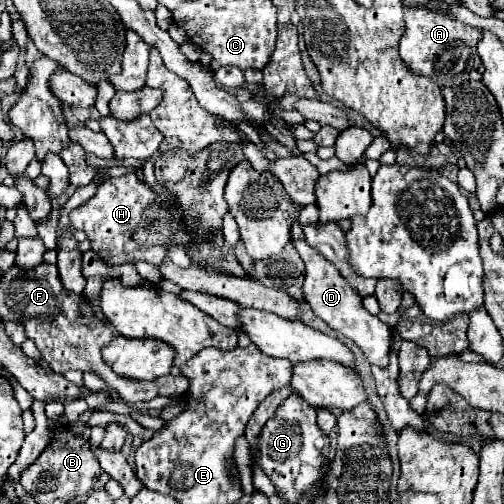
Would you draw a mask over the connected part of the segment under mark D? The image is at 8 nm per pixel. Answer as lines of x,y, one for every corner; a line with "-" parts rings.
297,240
297,242
293,242
293,246
295,246
295,250
299,252
299,256
305,262
303,294
305,294
305,302
311,306
311,310
315,312
315,316
319,316
321,320
325,320
339,334
351,338
365,352
365,356
367,356
367,360
371,364
387,366
387,354
389,354
389,348
391,348
391,332
389,332
389,326
383,324
377,316
371,316
363,308
359,292
313,246
309,246
305,240

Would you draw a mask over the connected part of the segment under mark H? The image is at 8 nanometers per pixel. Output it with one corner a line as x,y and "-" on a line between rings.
127,174
119,178
105,178
99,190
93,198
89,198
85,204
71,210
69,220
75,230
83,230
87,238
91,240
91,250
97,252
105,264
125,264
133,260
145,260
149,264
161,264
167,256
167,250
163,246
141,246
133,238
133,234
139,228
147,228
155,222
155,218
145,216
145,210
155,204
157,194
145,186
137,174

